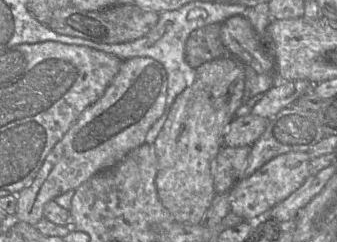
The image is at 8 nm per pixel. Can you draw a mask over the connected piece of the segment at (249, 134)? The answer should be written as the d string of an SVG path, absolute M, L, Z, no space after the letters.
M248 114L235 117L224 133L223 146L251 146L264 132L268 118Z

